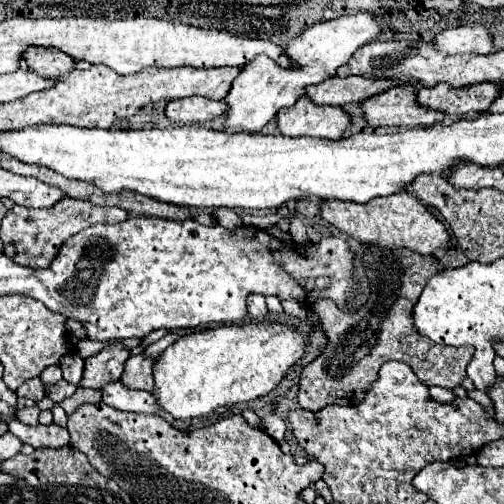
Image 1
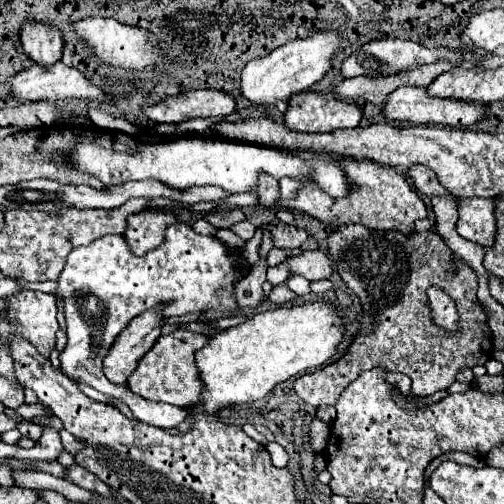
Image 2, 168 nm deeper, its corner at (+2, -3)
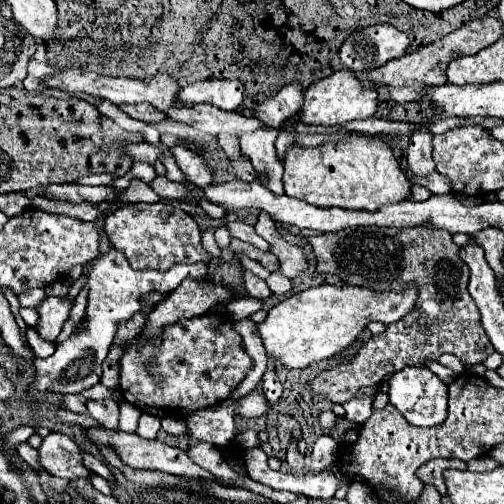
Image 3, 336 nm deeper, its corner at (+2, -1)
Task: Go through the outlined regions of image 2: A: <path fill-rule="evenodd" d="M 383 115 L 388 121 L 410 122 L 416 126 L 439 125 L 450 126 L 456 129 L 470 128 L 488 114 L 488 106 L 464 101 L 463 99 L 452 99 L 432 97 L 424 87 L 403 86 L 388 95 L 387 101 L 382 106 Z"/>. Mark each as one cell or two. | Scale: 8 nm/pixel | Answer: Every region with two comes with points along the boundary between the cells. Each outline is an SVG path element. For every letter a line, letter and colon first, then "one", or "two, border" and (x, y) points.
A: one

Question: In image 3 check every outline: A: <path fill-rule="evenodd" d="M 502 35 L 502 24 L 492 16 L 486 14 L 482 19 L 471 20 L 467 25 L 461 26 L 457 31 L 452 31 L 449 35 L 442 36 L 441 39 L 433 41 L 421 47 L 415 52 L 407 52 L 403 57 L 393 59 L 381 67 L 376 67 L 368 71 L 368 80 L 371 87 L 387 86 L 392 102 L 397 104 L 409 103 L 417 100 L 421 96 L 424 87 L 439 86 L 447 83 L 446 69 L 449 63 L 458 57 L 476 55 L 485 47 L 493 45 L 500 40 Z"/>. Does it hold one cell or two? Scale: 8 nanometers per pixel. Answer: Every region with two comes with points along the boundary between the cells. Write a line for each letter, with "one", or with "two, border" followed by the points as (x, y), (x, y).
A: one

